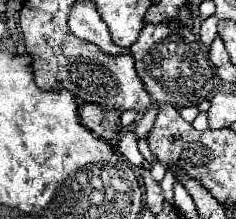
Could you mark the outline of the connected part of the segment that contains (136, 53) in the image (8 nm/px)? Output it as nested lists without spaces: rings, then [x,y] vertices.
[[[147,24],[131,46],[131,54],[135,58],[135,70],[155,104],[171,104],[175,108],[197,106],[215,90],[215,66],[203,54],[197,36],[183,24]]]

